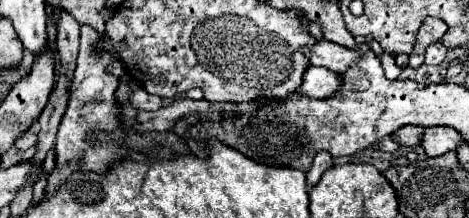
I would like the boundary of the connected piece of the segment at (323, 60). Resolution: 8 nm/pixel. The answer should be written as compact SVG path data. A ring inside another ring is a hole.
M321 40L321 42L317 42L317 46L313 46L313 50L309 50L309 56L311 56L313 66L323 66L323 68L329 68L337 74L343 74L351 68L351 64L357 58L361 58L361 54L367 54L367 52L371 52L369 44L345 48L345 46Z

